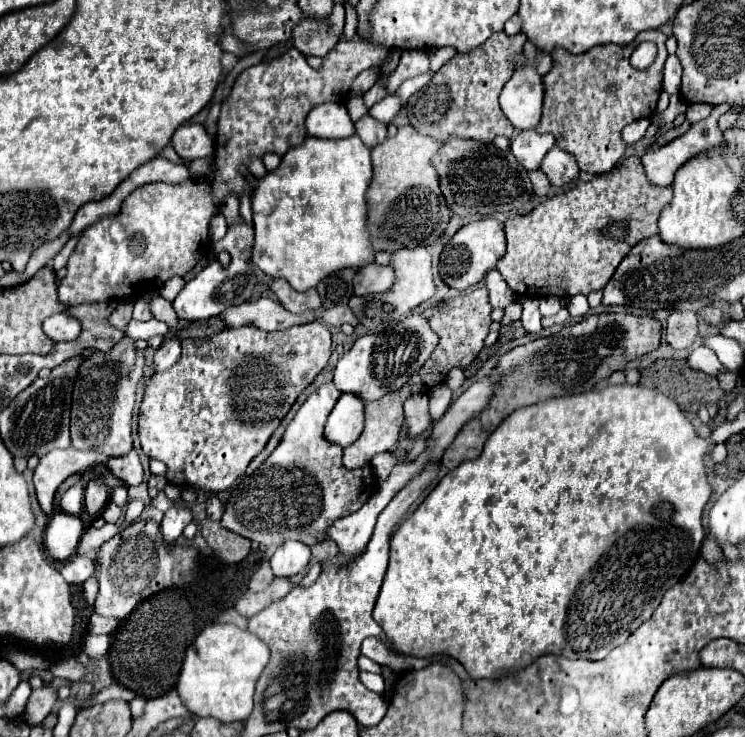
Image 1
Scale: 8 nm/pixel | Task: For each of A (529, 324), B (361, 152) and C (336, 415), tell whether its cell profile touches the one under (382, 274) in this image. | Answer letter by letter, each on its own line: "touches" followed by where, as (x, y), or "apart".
A: apart
B: touches (364, 265)
C: apart

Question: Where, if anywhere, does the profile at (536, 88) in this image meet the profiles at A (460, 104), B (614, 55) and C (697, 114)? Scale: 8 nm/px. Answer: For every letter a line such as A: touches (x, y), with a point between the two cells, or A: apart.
A: touches (499, 102)
B: touches (542, 103)
C: apart

